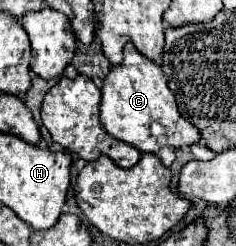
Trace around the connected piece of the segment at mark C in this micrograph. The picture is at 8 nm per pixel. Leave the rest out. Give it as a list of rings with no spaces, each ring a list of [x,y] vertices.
[[[129,43],[123,51],[123,63],[113,67],[105,77],[101,95],[101,125],[105,131],[111,137],[137,147],[141,153],[159,153],[161,147],[185,149],[201,141],[201,133],[181,117],[161,67],[147,57],[141,57]]]

